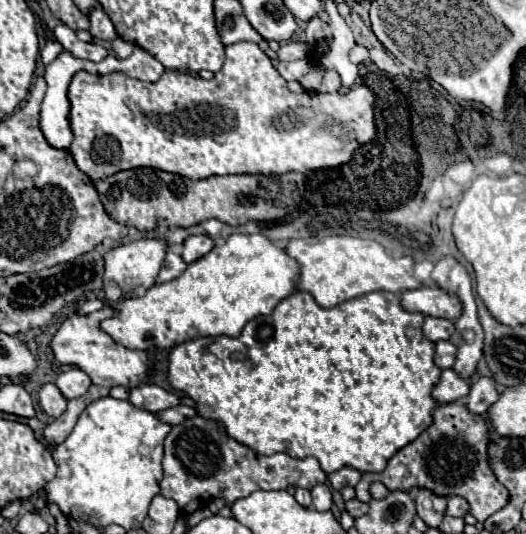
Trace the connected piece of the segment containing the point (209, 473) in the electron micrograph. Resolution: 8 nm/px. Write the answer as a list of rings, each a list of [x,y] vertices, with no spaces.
[[[194,416],[184,424],[172,426],[170,434],[166,436],[162,466],[164,478],[160,482],[160,494],[164,498],[172,498],[182,512],[204,508],[212,498],[222,498],[230,506],[234,500],[250,496],[256,490],[282,490],[294,486],[296,480],[298,488],[308,490],[326,482],[326,472],[320,468],[316,458],[296,460],[288,454],[262,456],[248,446],[228,438],[220,422],[206,420],[202,416]]]

